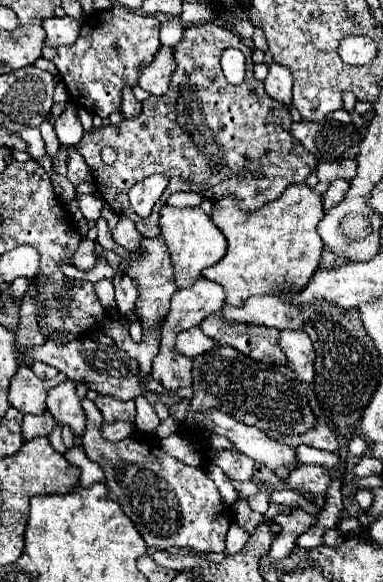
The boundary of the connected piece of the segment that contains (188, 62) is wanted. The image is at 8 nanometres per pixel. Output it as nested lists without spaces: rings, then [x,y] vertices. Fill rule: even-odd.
[[[198,22],[184,28],[182,40],[174,46],[178,68],[172,74],[168,92],[150,96],[136,120],[102,126],[98,132],[92,130],[76,146],[78,154],[82,154],[90,166],[94,184],[104,202],[116,214],[134,220],[146,238],[158,236],[158,212],[174,192],[198,192],[204,198],[234,196],[240,210],[254,212],[262,204],[278,198],[286,186],[302,184],[316,170],[316,158],[290,134],[292,118],[288,108],[266,94],[264,82],[254,82],[252,60],[246,60],[246,78],[242,84],[232,86],[226,82],[220,68],[220,54],[226,48],[238,48],[246,58],[252,56],[252,50],[224,26]],[[102,146],[116,150],[118,160],[112,166],[100,160]],[[218,170],[230,170],[238,176],[206,188],[208,178]],[[156,172],[168,174],[170,184],[154,204],[152,214],[140,218],[136,212],[128,212],[128,190]],[[252,172],[260,172],[262,178],[252,178]]]

